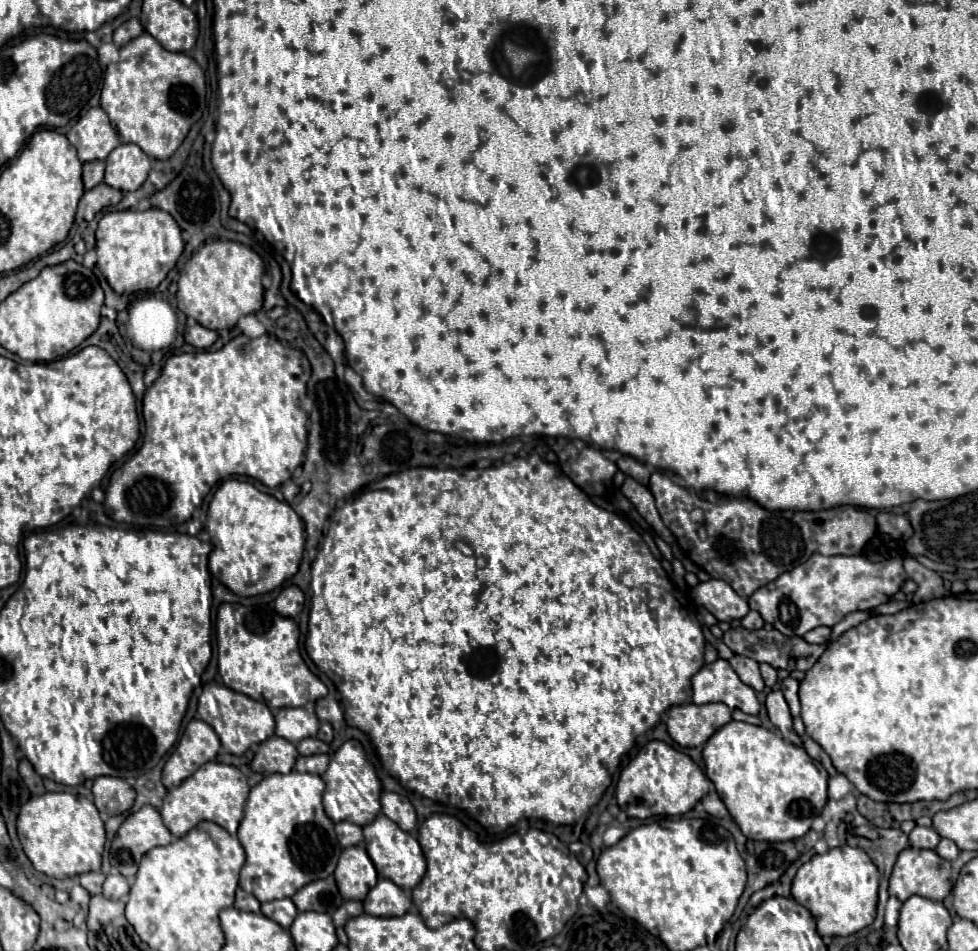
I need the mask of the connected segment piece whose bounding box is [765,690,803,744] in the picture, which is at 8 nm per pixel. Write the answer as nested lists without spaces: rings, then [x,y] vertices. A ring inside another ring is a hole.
[[[779,690],[769,692],[765,706],[767,706],[767,712],[769,712],[769,720],[781,730],[783,738],[789,740],[789,742],[793,742],[793,744],[803,744],[803,738],[797,736],[795,730],[793,730],[793,726],[791,726],[789,706],[787,706],[787,702],[785,702],[785,698],[783,698],[783,694]]]

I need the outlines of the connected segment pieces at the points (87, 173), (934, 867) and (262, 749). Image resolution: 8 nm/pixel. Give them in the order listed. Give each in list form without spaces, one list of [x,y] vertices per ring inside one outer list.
[[[93,160],[93,162],[85,162],[83,164],[83,182],[85,182],[85,190],[91,190],[93,186],[103,182],[103,174],[105,174],[105,162],[103,160]]]
[[[907,848],[899,854],[893,874],[889,878],[889,894],[897,896],[901,902],[905,902],[909,896],[919,894],[929,900],[943,900],[951,892],[951,862],[943,860],[935,850],[921,850],[921,848]]]
[[[271,736],[259,744],[251,762],[251,770],[261,774],[287,774],[293,770],[297,756],[297,748],[289,740]]]

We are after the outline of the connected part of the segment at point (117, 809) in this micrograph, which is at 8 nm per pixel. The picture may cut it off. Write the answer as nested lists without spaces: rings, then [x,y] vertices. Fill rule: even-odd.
[[[99,776],[93,782],[93,796],[99,812],[115,816],[127,812],[133,806],[135,790],[123,778]]]

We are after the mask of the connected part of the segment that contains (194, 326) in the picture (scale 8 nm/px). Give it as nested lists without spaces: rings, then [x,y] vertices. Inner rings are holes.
[[[193,318],[187,320],[185,342],[189,342],[189,344],[195,346],[195,348],[209,348],[215,340],[217,340],[217,332],[203,328],[203,326],[197,324]]]

